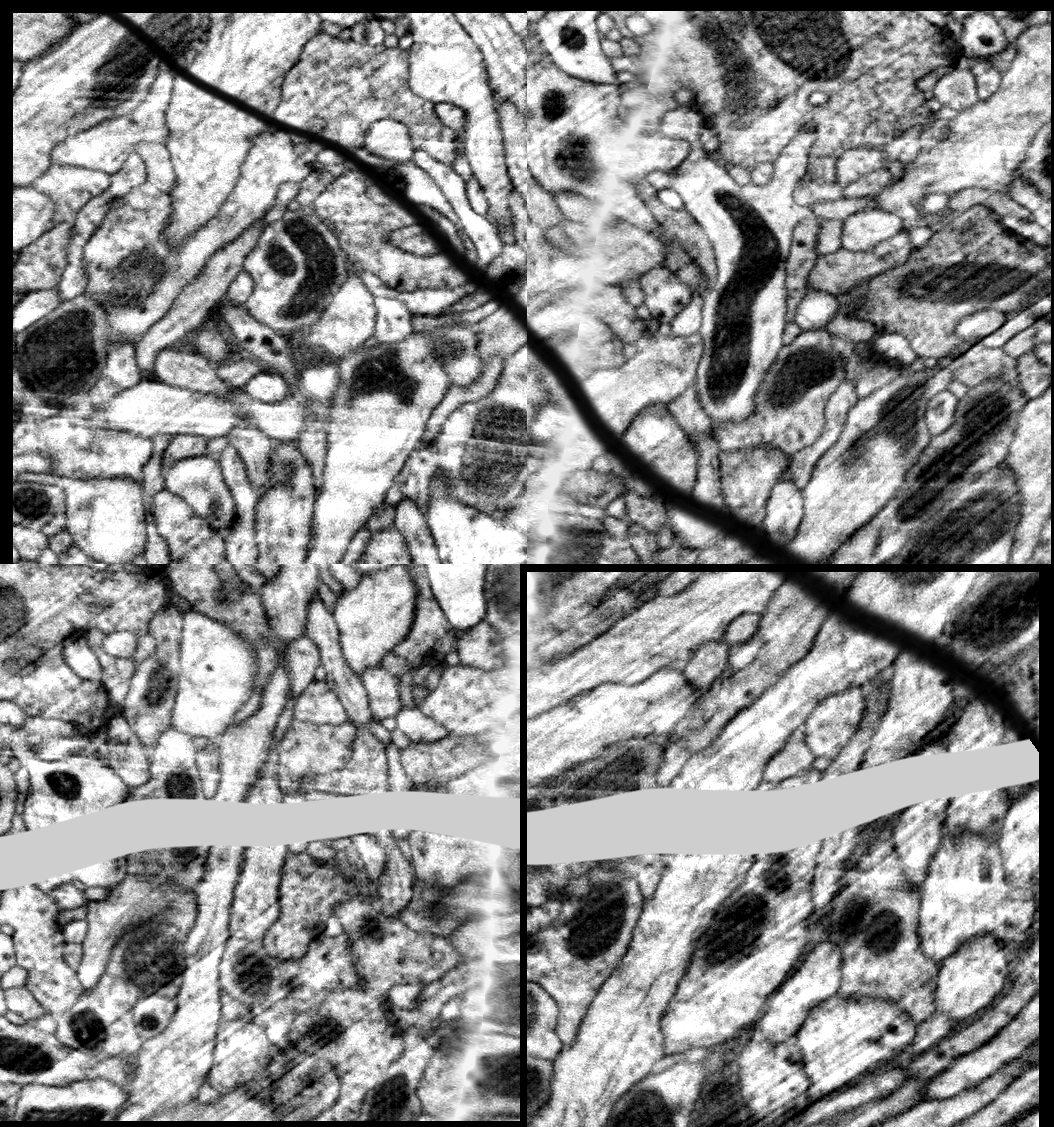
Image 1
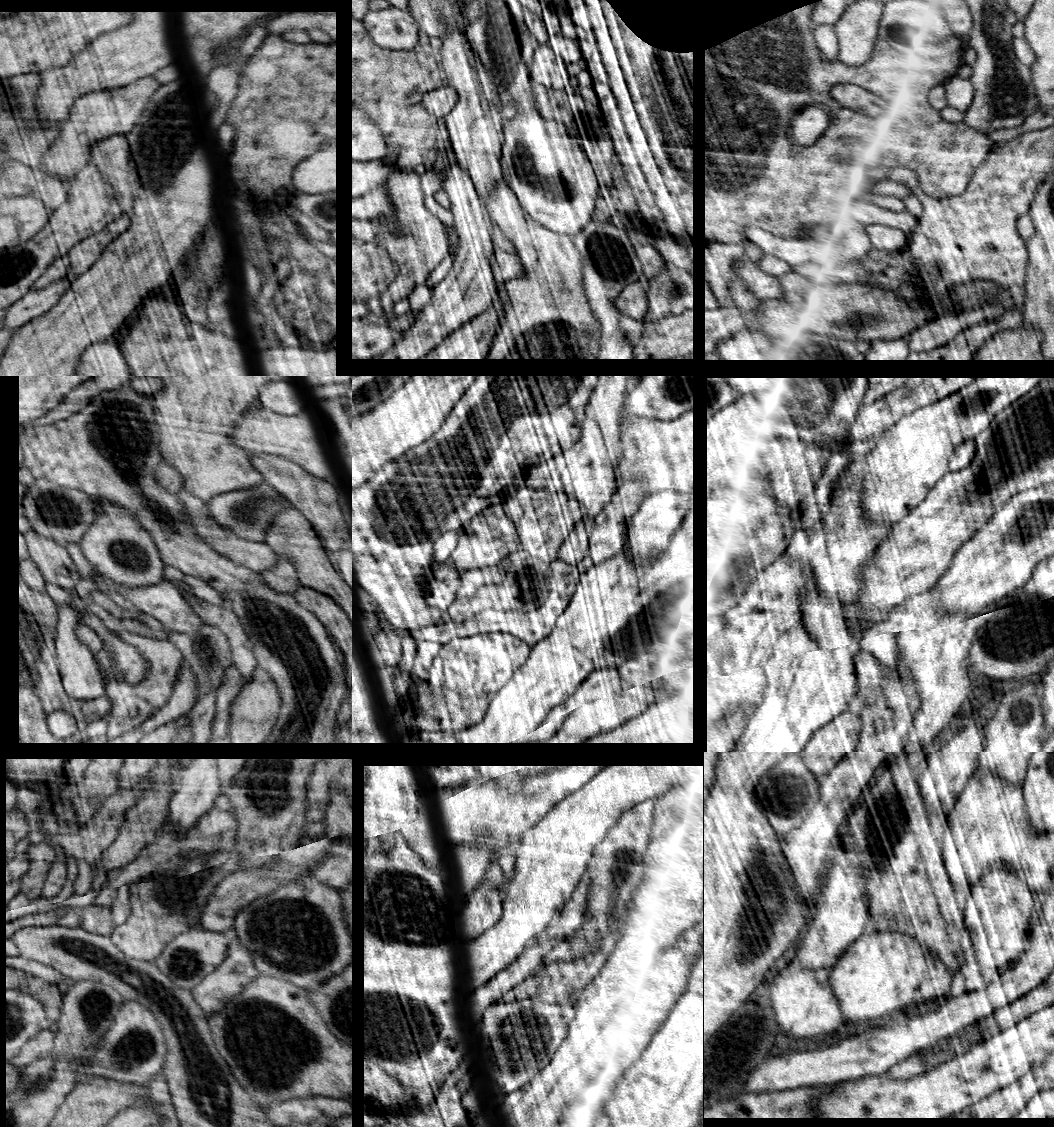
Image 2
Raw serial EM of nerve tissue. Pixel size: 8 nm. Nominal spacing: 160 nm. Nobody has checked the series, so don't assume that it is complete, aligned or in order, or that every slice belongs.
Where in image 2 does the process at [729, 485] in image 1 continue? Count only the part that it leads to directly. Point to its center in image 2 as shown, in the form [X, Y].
[793, 467]

